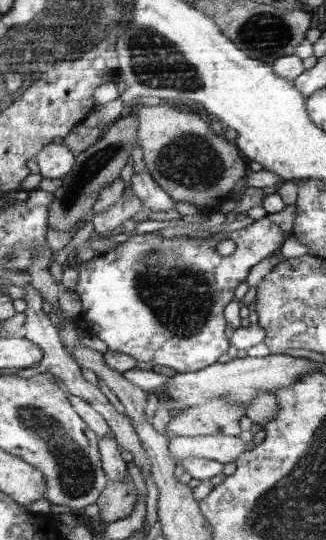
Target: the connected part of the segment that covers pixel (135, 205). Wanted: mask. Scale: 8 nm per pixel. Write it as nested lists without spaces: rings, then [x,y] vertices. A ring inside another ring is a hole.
[[[122,195],[121,198],[111,205],[104,212],[94,215],[92,224],[94,226],[94,235],[92,238],[107,237],[111,230],[115,230],[117,226],[121,226],[125,220],[133,218],[135,214],[139,214],[144,210],[143,201],[137,195]]]

